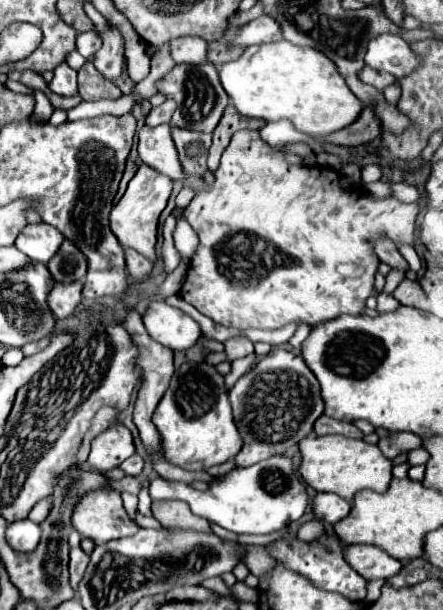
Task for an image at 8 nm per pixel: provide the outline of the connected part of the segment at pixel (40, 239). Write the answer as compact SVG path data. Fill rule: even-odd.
M28 224L16 238L16 248L34 262L46 264L62 246L64 236L50 224Z

